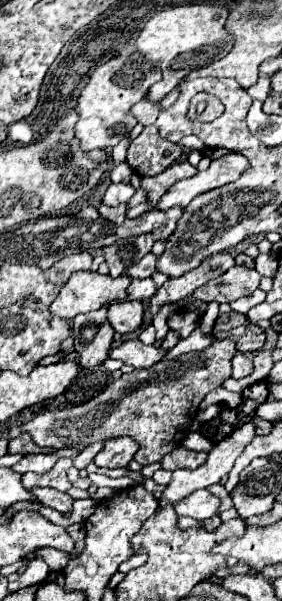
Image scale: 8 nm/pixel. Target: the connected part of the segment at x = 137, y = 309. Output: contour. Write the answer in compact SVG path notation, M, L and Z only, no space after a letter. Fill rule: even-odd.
M126 300L126 302L112 302L108 308L108 322L118 334L128 334L136 330L142 324L144 308L138 300Z

